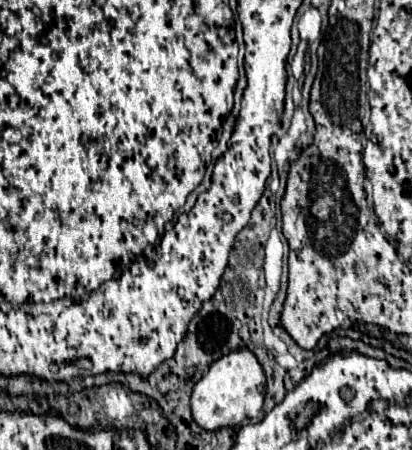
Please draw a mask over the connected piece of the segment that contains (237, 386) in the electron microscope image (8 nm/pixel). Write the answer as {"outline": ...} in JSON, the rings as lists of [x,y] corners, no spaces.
{"outline":[[[248,346],[236,348],[234,352],[212,362],[208,372],[194,384],[190,398],[192,418],[198,426],[212,432],[224,426],[232,428],[246,418],[258,418],[262,414],[264,388],[266,388],[266,376],[256,356],[248,350]]]}

